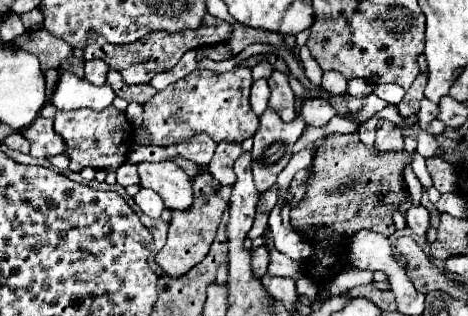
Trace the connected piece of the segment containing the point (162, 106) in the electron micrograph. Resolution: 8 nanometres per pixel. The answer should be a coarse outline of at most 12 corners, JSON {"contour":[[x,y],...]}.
{"contour":[[248,67],[194,69],[144,103],[152,145],[254,135]]}

